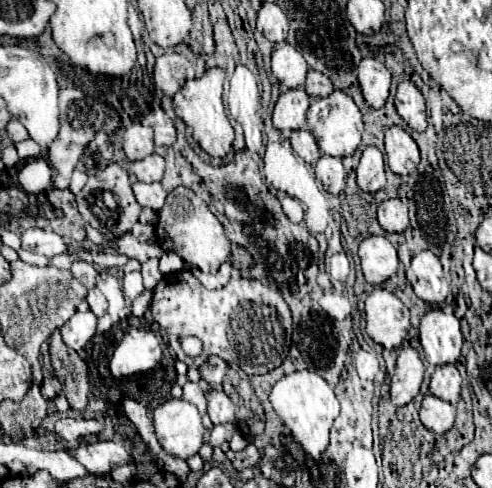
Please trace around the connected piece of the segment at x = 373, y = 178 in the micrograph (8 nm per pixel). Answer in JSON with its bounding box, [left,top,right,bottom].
[357,146,385,192]

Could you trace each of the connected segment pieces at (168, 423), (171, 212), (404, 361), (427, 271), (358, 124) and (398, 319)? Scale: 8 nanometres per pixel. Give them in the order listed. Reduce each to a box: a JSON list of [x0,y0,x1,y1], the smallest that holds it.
[[153,400,205,458],[155,186,229,274],[391,348,425,406],[406,250,449,304],[307,90,363,158],[365,288,411,348]]

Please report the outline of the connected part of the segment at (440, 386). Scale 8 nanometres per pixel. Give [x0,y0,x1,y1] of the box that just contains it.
[429,364,461,406]

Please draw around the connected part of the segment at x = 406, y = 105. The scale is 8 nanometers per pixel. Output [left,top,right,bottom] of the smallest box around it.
[395,82,427,132]

